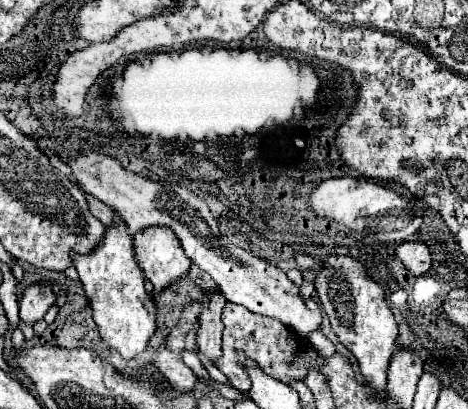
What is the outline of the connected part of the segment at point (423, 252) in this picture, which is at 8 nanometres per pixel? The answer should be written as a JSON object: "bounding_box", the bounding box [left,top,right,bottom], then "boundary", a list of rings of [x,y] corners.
{"bounding_box":[396,241,432,275],"boundary":[[[406,241],[396,251],[398,259],[408,267],[412,275],[424,275],[432,267],[432,255],[426,243],[422,241]]]}

